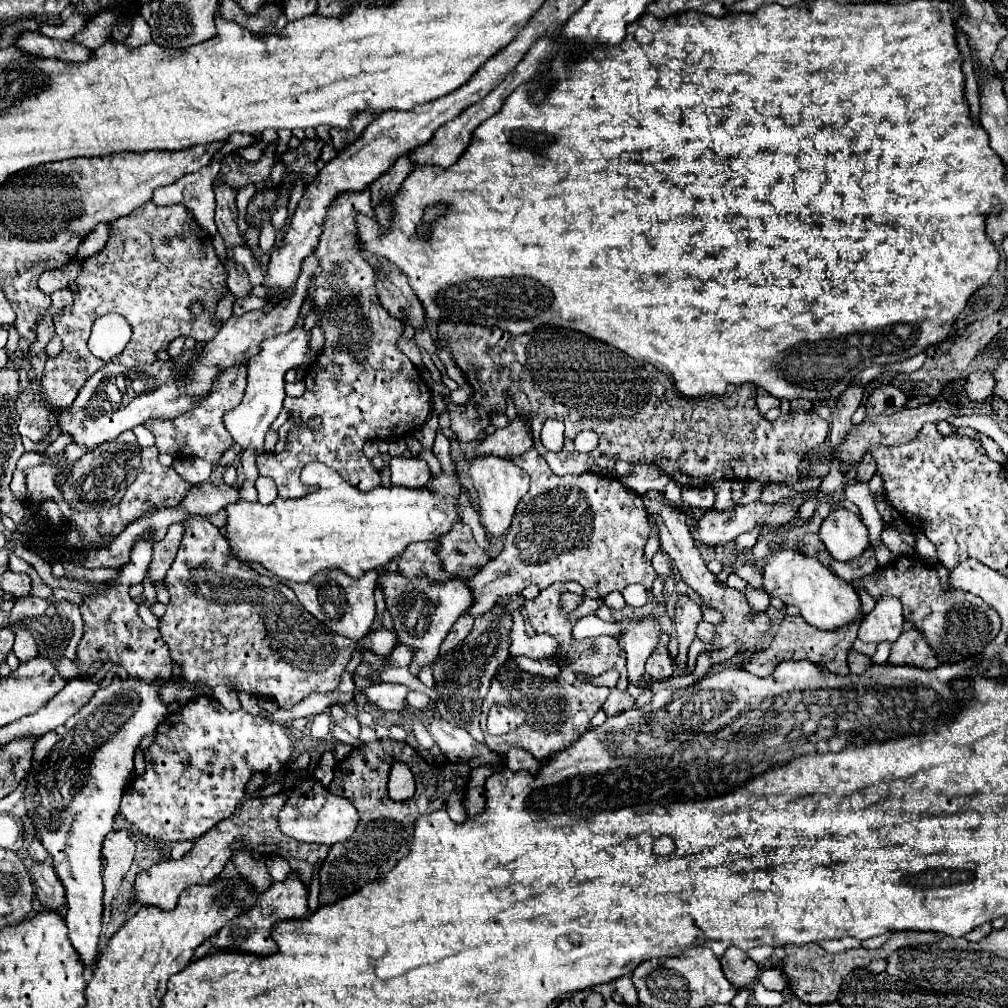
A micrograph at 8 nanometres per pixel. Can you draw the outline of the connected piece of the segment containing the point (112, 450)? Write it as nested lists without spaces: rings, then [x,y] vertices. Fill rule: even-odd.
[[[126,430],[114,442],[106,442],[106,444],[98,446],[96,450],[88,452],[86,456],[82,456],[74,464],[70,478],[62,486],[62,494],[68,502],[68,506],[74,510],[88,512],[94,508],[100,510],[100,508],[110,508],[110,506],[118,504],[124,496],[124,490],[134,480],[134,472],[140,464],[140,460],[138,460],[140,450],[142,448],[138,446],[134,432]]]

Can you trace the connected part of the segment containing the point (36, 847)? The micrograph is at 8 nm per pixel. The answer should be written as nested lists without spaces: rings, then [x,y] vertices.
[[[34,838],[32,842],[30,842],[30,856],[32,856],[32,860],[34,862],[38,862],[38,860],[46,860],[48,858],[48,852],[44,850],[44,846],[42,846],[42,842],[40,842],[40,838]]]

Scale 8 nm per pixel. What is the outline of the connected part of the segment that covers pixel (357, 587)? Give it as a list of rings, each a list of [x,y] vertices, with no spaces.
[[[330,570],[330,572],[320,572],[308,582],[288,582],[288,586],[296,592],[300,604],[314,614],[320,622],[324,622],[330,630],[334,630],[340,636],[346,638],[362,638],[368,634],[370,624],[376,616],[376,606],[374,606],[374,588],[376,588],[376,578],[378,572],[366,572],[366,576],[354,580],[346,576],[344,572]]]

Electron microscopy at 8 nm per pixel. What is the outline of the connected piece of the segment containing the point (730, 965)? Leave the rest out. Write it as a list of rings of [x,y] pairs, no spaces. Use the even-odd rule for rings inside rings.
[[[730,946],[724,956],[720,958],[722,964],[722,972],[728,978],[730,984],[734,984],[738,990],[754,984],[756,976],[758,976],[758,966],[754,960],[748,958],[746,952],[742,952],[740,948]]]

